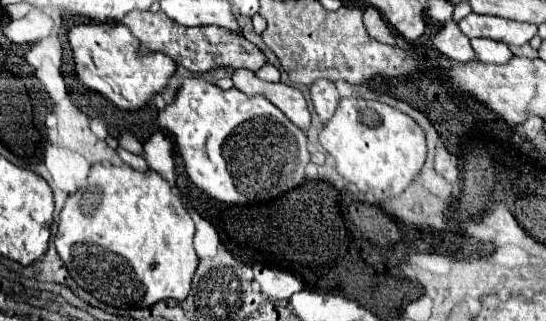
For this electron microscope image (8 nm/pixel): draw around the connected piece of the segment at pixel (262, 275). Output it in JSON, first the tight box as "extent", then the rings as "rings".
{"extent":[253,264,303,300],"rings":[[[265,264],[253,266],[253,272],[255,272],[255,280],[261,284],[263,294],[267,294],[271,300],[287,300],[291,294],[303,288],[303,282],[291,272],[275,270]]]}

